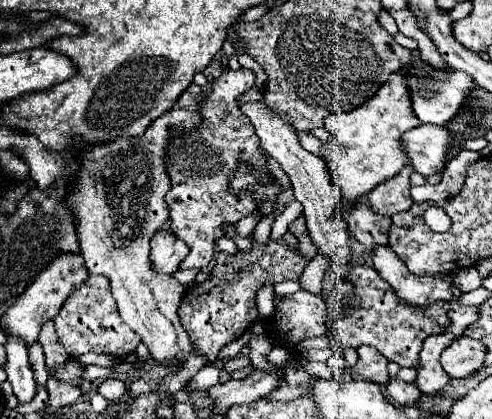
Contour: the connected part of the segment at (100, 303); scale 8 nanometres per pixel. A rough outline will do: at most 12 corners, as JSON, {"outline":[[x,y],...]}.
{"outline":[[89,276],[57,314],[71,358],[125,358],[139,336],[119,316],[109,279]]}

